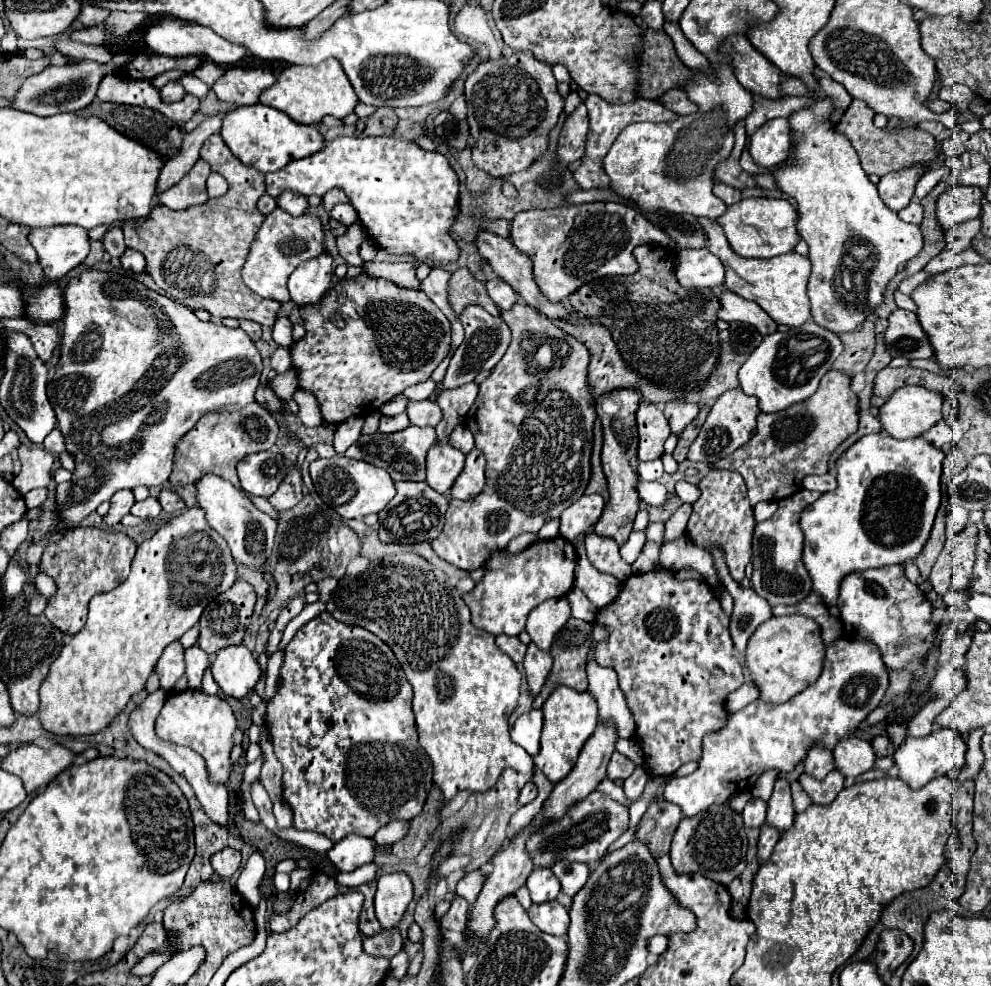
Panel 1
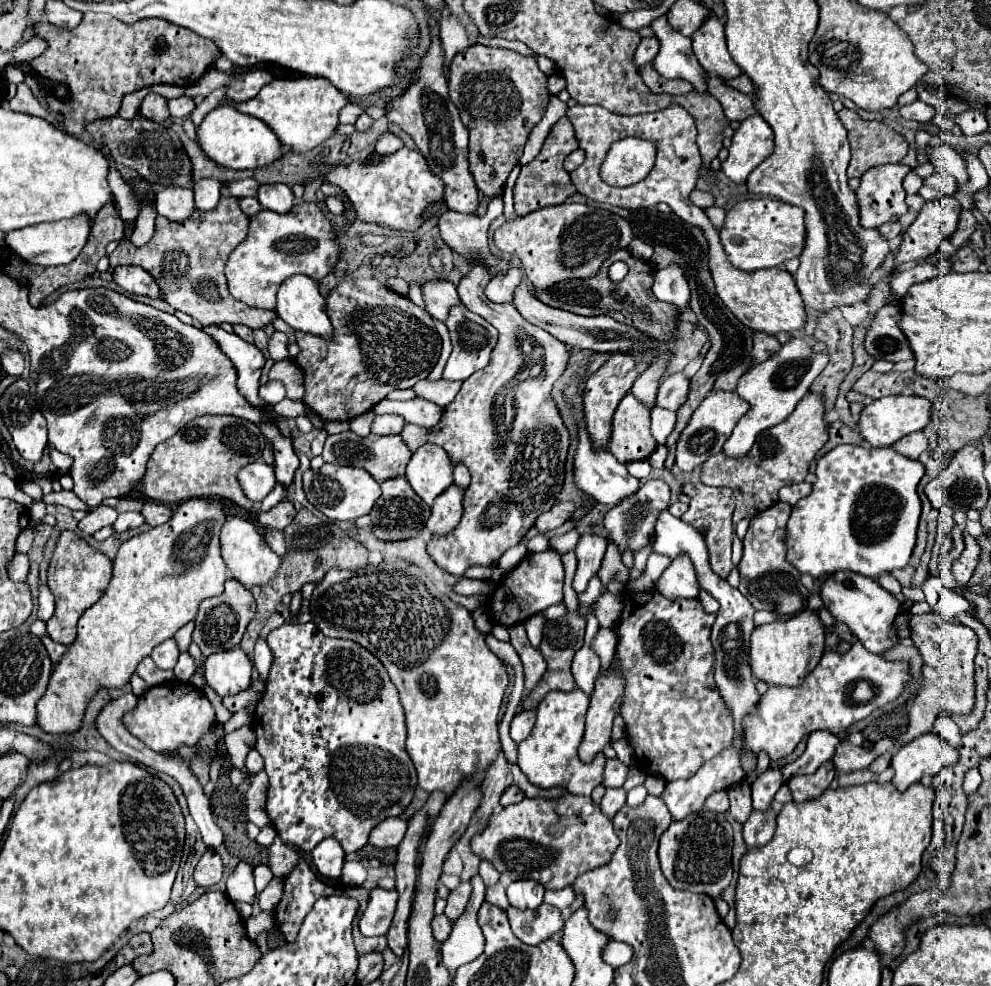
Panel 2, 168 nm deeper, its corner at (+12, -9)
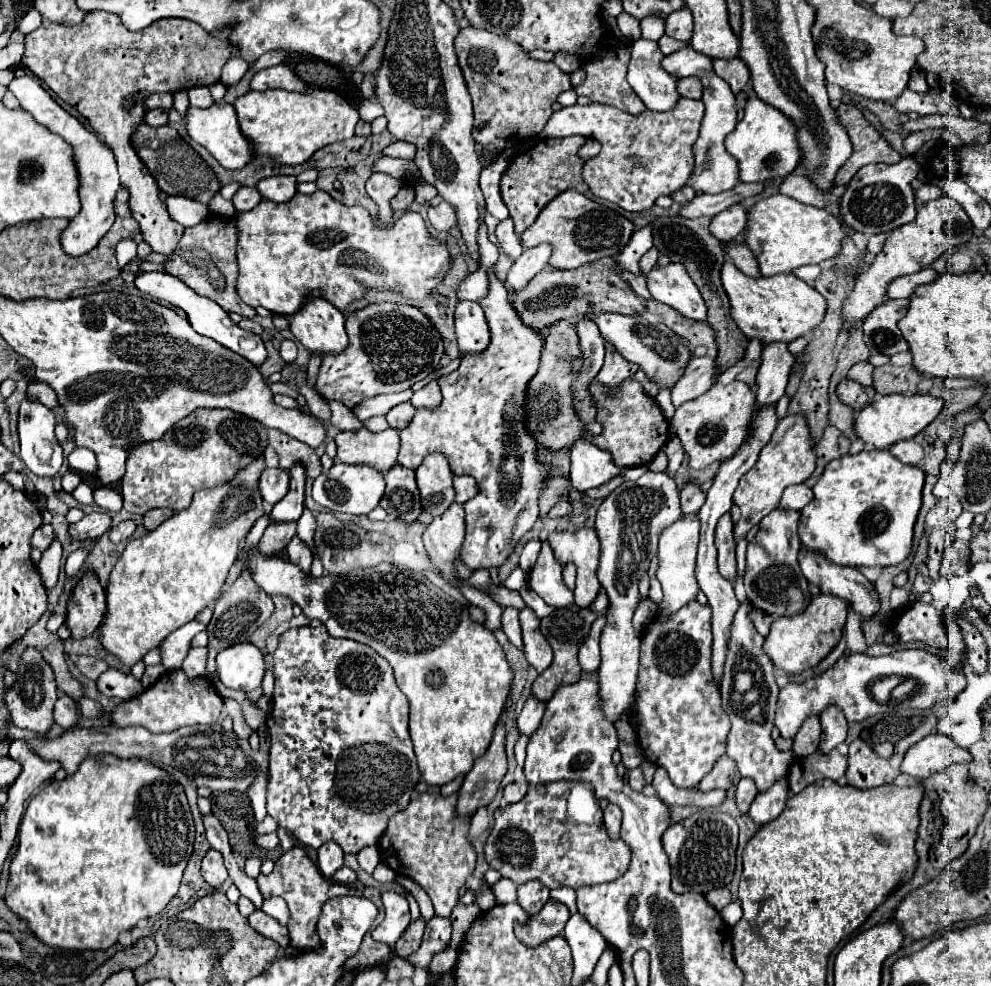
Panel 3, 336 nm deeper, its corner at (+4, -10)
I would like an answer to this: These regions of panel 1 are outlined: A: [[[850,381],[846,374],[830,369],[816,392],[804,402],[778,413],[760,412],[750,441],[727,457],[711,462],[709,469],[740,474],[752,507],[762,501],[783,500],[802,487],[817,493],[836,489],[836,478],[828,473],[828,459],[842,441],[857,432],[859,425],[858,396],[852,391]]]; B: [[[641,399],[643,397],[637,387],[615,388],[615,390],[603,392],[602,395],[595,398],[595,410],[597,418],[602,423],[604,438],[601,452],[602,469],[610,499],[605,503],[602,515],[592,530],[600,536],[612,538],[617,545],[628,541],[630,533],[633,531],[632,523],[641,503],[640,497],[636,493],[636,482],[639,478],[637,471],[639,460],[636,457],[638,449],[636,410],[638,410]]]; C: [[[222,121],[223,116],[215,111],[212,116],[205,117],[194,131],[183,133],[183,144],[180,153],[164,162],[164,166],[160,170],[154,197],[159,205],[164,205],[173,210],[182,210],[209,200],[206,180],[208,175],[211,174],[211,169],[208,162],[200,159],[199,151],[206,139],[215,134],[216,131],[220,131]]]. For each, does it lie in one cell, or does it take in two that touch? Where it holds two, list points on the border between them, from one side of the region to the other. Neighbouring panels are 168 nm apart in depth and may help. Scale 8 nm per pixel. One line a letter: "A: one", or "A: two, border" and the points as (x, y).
A: two, border (827, 473), (807, 475), (801, 481), (802, 486)
B: one
C: two, border (199, 158), (182, 177), (155, 199)

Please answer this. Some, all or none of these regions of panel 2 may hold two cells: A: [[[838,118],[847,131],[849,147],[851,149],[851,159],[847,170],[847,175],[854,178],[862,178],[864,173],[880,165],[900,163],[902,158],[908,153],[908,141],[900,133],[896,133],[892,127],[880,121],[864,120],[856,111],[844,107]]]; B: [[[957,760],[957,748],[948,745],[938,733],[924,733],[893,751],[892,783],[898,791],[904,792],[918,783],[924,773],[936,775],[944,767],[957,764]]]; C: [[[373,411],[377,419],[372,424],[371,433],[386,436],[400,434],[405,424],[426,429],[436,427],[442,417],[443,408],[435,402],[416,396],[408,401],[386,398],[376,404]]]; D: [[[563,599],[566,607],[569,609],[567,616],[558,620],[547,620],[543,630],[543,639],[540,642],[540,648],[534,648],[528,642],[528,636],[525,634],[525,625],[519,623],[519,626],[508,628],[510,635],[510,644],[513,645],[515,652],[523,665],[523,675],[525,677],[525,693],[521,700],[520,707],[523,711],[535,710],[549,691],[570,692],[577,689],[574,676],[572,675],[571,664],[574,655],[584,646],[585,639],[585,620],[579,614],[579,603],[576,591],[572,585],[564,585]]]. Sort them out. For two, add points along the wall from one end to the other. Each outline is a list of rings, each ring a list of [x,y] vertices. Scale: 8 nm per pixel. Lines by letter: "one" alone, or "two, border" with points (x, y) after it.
A: one
B: one
C: two, border (377, 416), (392, 413), (398, 415), (405, 423)
D: two, border (539, 648), (538, 650), (545, 660), (545, 671), (530, 692), (526, 694)

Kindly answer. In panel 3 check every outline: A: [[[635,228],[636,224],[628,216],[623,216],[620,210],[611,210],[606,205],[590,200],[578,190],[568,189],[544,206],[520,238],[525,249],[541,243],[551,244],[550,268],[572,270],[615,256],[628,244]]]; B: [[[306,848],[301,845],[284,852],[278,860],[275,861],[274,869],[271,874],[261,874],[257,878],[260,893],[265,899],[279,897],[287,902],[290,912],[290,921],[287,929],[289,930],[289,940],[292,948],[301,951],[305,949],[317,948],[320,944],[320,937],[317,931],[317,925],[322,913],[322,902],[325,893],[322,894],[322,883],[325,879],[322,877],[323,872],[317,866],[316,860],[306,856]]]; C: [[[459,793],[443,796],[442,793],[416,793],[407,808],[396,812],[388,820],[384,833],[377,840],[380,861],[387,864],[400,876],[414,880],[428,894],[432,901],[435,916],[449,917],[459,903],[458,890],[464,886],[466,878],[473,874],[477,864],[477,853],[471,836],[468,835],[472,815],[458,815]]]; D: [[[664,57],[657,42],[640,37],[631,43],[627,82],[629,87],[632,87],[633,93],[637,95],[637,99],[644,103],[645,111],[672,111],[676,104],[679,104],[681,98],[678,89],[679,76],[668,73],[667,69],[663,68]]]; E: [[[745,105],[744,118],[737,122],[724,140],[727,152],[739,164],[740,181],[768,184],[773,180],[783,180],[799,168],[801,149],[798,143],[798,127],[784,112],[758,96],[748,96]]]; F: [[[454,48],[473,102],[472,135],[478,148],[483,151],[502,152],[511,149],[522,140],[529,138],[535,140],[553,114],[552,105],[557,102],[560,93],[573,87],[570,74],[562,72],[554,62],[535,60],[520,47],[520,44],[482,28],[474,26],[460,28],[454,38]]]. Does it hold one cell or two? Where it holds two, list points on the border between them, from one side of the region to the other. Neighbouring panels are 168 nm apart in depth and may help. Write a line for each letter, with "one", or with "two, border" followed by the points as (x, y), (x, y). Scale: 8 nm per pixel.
A: one
B: one
C: one
D: one
E: one
F: one

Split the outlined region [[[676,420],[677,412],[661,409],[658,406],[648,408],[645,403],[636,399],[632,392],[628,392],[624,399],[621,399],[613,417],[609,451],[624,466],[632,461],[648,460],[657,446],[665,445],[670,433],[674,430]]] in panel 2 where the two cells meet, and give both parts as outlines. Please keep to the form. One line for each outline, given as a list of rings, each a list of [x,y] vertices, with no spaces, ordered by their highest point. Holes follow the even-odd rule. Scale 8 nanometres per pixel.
[[[628,392],[621,399],[612,421],[609,451],[626,466],[632,461],[648,460],[657,448],[651,433],[652,408]]]
[[[655,406],[651,413],[651,433],[657,446],[665,445],[666,440],[674,430],[677,420],[677,412],[661,409]]]

